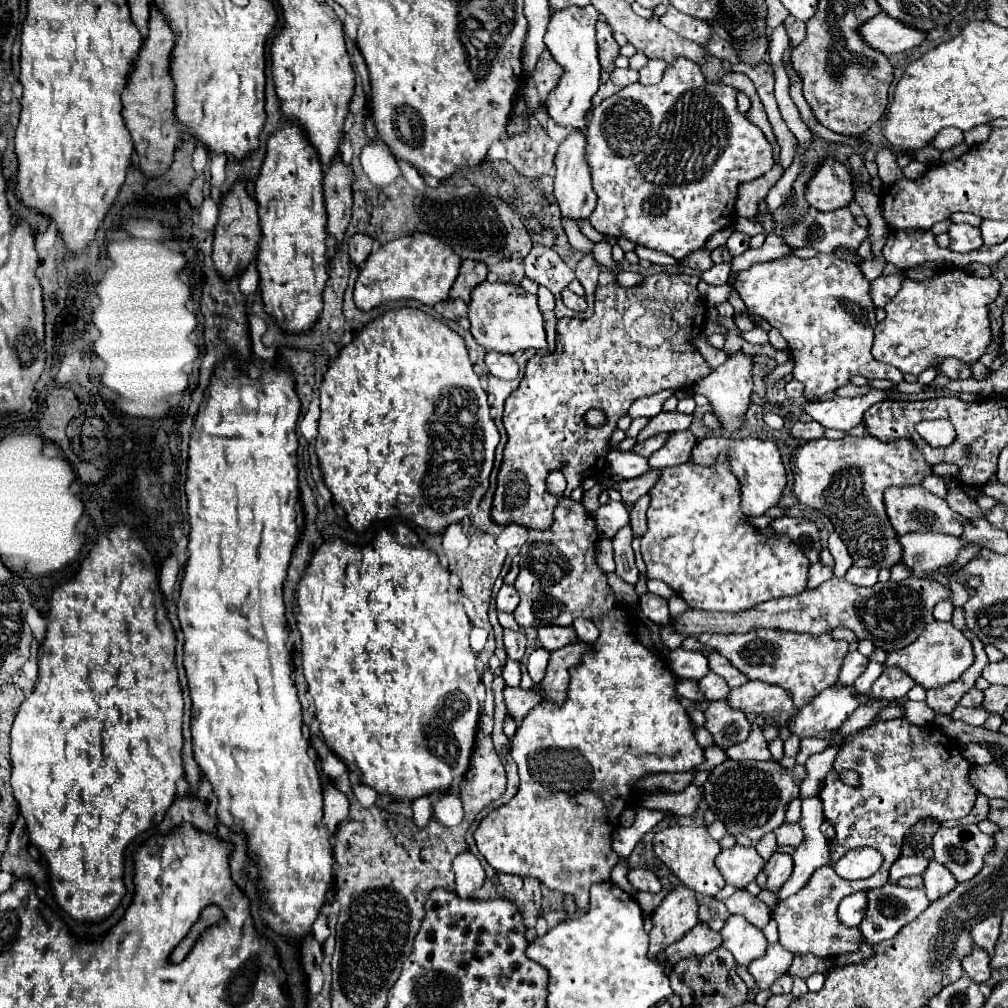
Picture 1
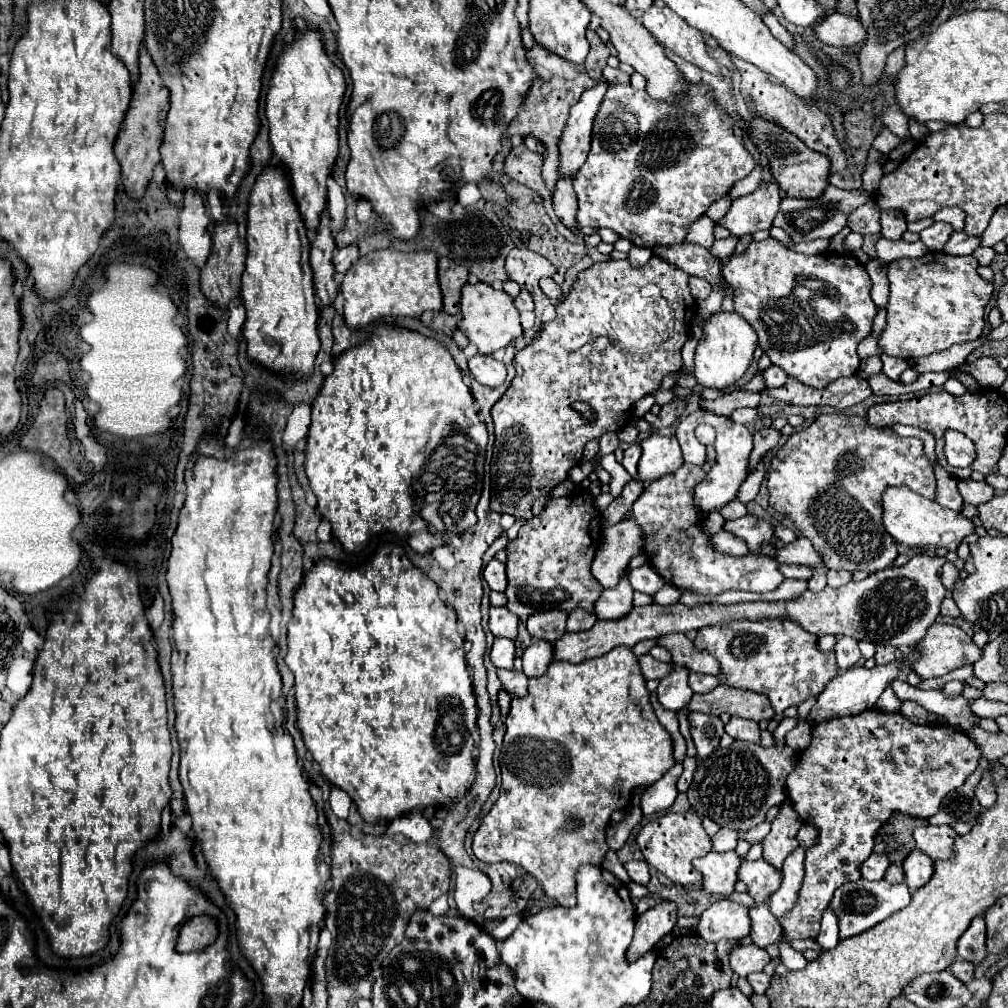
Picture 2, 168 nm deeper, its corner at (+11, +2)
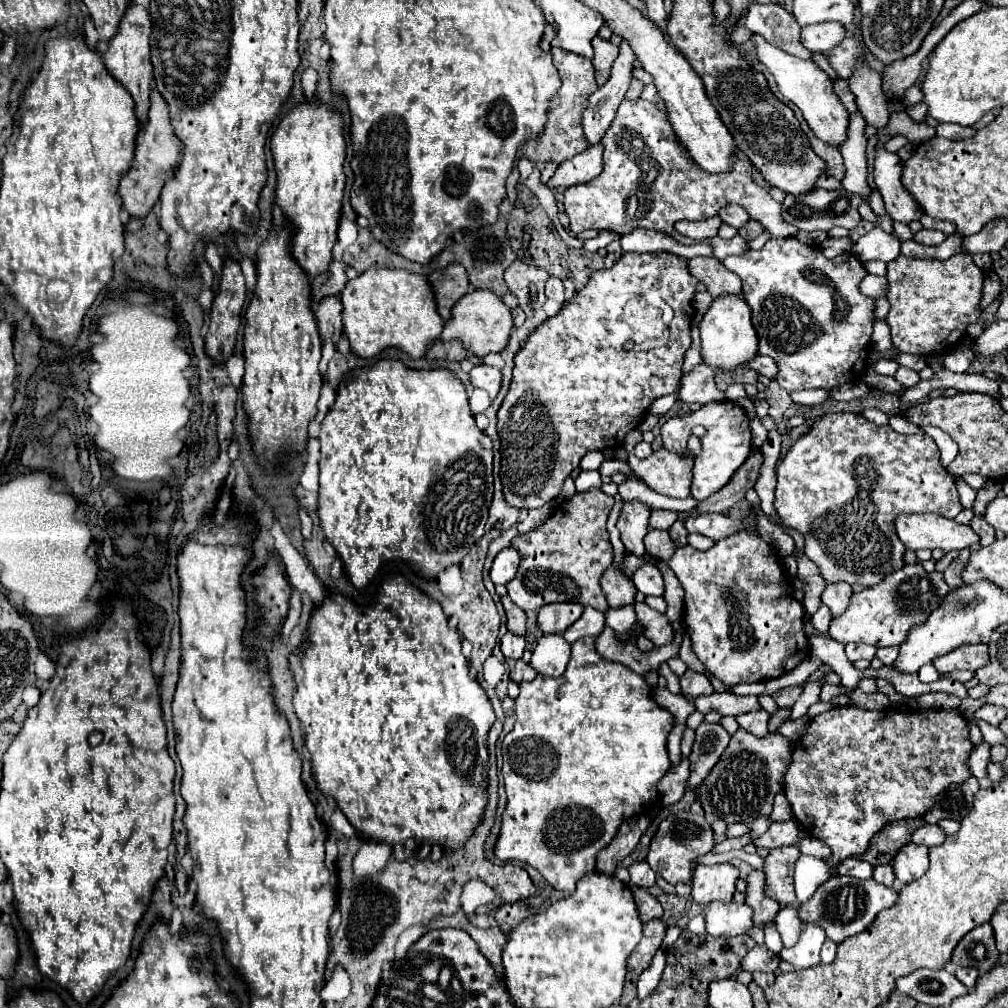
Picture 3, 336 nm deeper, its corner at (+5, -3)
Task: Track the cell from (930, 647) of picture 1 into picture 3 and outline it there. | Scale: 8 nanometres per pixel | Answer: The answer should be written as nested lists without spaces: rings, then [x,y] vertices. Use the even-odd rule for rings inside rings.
[[[963,644],[957,650],[951,650],[949,654],[937,658],[933,666],[947,674],[953,670],[979,670],[989,664],[989,650],[987,644]]]

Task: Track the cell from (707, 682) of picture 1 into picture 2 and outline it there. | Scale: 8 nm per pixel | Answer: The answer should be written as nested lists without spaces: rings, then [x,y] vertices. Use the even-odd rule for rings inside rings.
[[[689,673],[689,687],[695,693],[709,693],[719,685],[719,677],[715,675],[701,675],[701,673]]]

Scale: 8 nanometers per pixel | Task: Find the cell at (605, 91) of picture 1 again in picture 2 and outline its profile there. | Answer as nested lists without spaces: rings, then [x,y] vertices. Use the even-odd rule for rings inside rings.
[[[533,45],[533,49],[529,49],[527,53],[529,61],[531,63],[537,63],[545,69],[551,71],[551,81],[549,83],[543,83],[543,81],[537,81],[529,93],[527,93],[527,99],[523,103],[523,109],[521,113],[513,119],[513,123],[507,127],[507,137],[535,137],[539,143],[543,143],[547,147],[547,159],[543,163],[543,179],[545,179],[545,185],[549,191],[553,191],[555,187],[555,181],[557,181],[557,173],[559,173],[559,137],[565,129],[565,123],[569,119],[569,109],[571,105],[575,105],[581,97],[581,93],[593,85],[597,85],[599,81],[593,81],[587,71],[583,69],[583,65],[575,65],[571,61],[563,61],[559,59],[559,55],[539,47],[539,45]]]

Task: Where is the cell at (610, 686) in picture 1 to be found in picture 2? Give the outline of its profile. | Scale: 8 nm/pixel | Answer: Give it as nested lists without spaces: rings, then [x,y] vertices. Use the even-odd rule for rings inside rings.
[[[615,647],[609,653],[595,657],[595,659],[587,659],[581,661],[577,665],[567,663],[567,661],[553,661],[549,665],[549,671],[541,677],[533,677],[529,679],[529,693],[527,697],[513,697],[511,701],[511,711],[505,719],[507,725],[507,733],[503,739],[503,749],[501,749],[501,793],[499,799],[493,803],[491,811],[483,817],[481,827],[475,833],[473,839],[473,853],[479,861],[485,863],[499,863],[499,861],[509,861],[515,865],[525,867],[533,877],[539,879],[543,891],[547,897],[555,899],[559,905],[563,907],[573,907],[577,903],[575,899],[575,873],[579,869],[579,865],[583,863],[593,863],[593,865],[601,865],[605,853],[609,851],[607,843],[605,843],[605,829],[609,823],[609,815],[617,809],[625,809],[629,805],[631,793],[639,787],[649,787],[651,783],[655,783],[667,769],[671,769],[671,765],[675,763],[673,759],[673,743],[669,733],[665,731],[665,727],[657,721],[653,707],[649,703],[649,691],[645,687],[645,679],[641,675],[637,657],[633,655],[633,651],[629,647]]]

